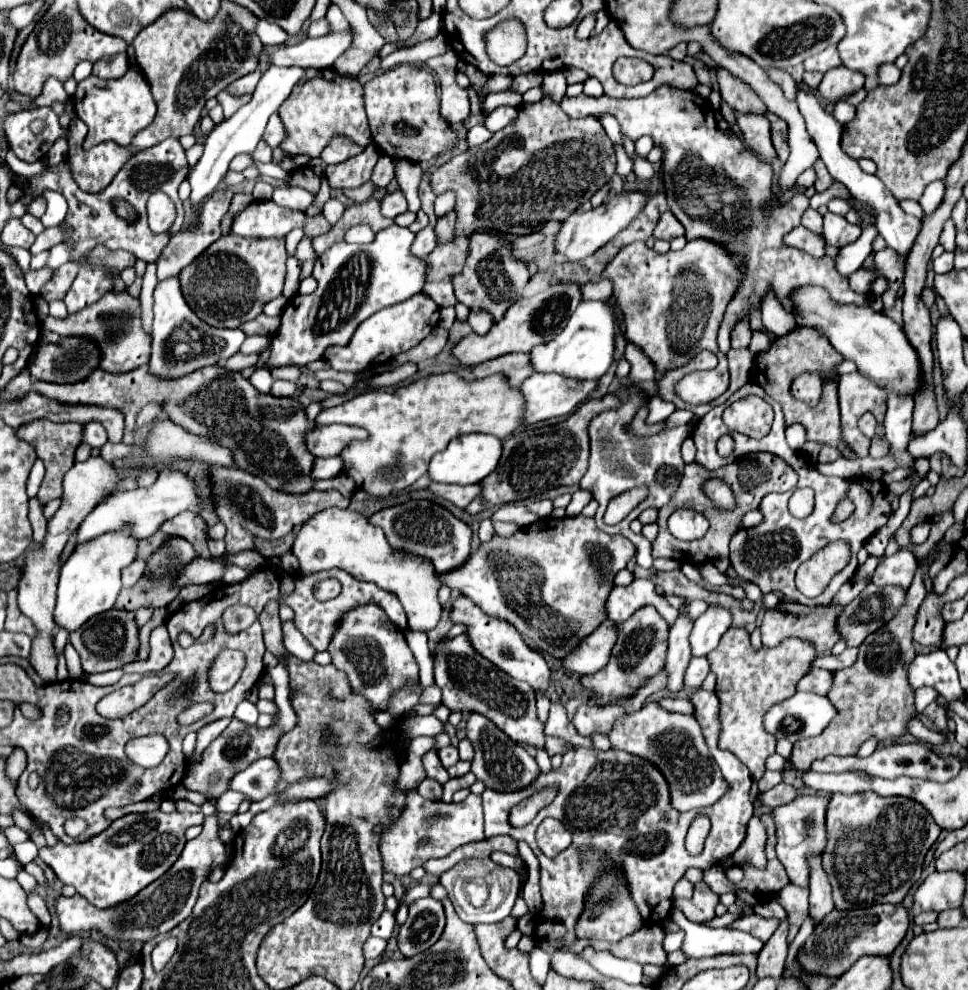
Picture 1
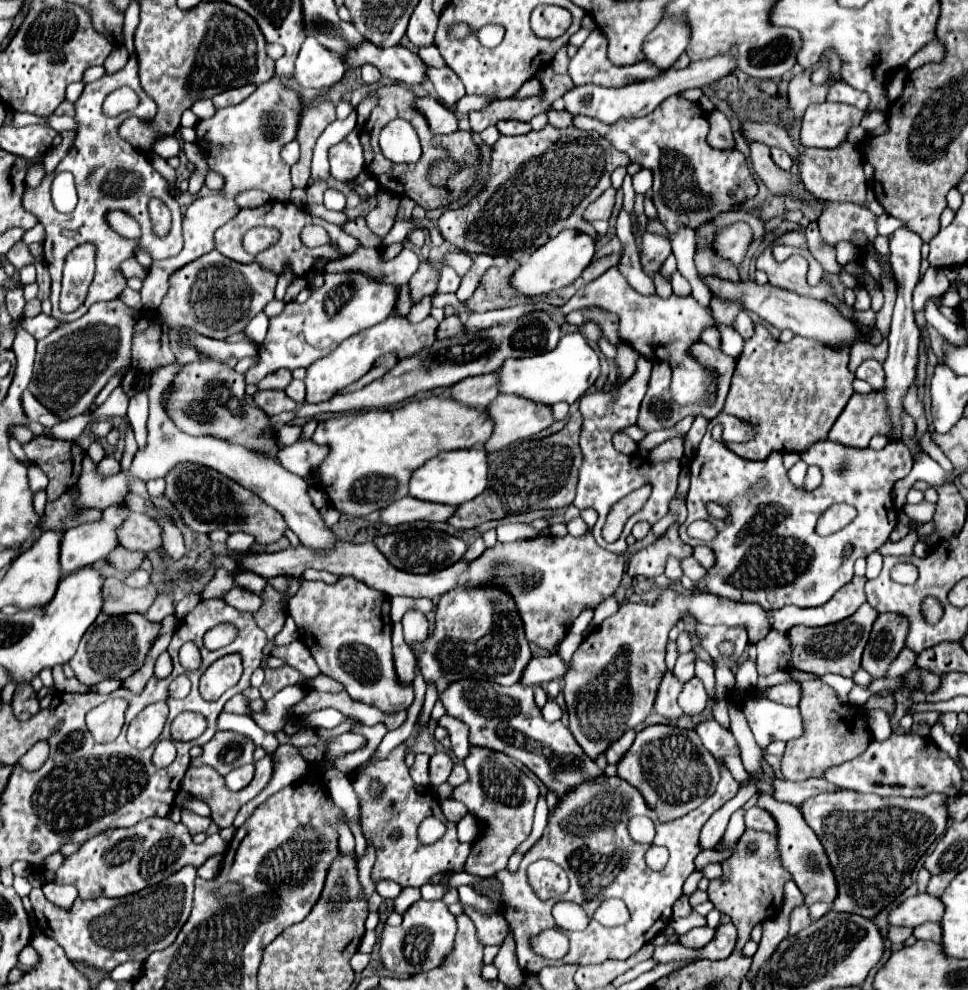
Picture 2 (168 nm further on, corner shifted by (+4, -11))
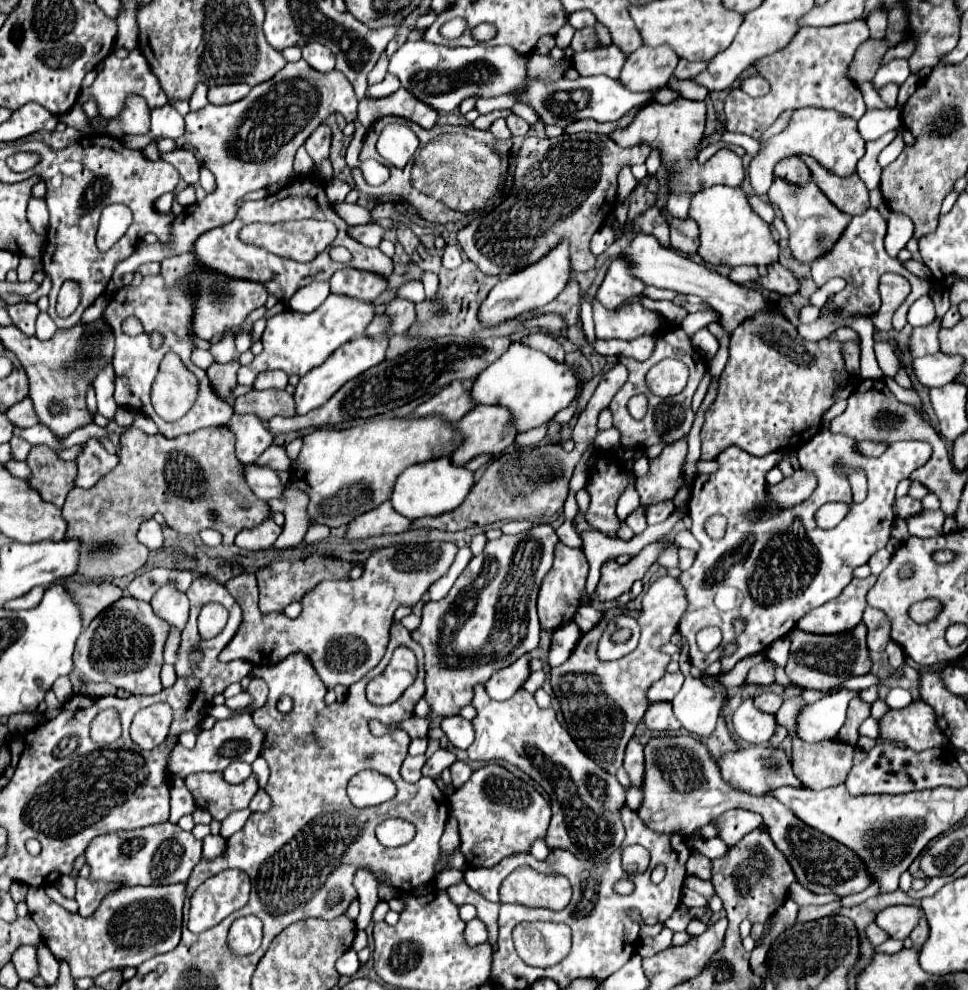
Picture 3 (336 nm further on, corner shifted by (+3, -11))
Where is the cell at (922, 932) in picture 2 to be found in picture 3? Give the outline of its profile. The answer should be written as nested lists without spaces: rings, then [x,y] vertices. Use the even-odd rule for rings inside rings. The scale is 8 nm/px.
[[[923,918],[923,920],[917,924],[917,928],[911,932],[913,946],[921,948],[921,944],[925,944],[925,938],[927,938],[927,936],[929,936],[929,924],[927,924],[927,920]]]

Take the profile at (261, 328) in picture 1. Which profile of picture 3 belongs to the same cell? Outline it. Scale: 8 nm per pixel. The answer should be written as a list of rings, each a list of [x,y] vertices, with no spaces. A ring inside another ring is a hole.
[[[225,334],[217,344],[211,346],[211,354],[215,362],[233,362],[239,358],[239,352],[235,348],[235,338],[231,334]]]

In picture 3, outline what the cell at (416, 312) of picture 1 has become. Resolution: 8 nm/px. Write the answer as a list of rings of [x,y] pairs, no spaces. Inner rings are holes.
[[[361,336],[357,340],[349,340],[349,344],[343,344],[341,348],[337,348],[337,352],[333,352],[333,356],[329,356],[329,360],[325,360],[325,364],[321,364],[321,368],[313,368],[309,370],[309,374],[305,374],[297,388],[295,388],[295,406],[297,406],[297,414],[307,414],[313,408],[319,408],[321,404],[325,404],[325,400],[329,400],[329,396],[333,396],[333,392],[337,392],[337,388],[341,388],[341,384],[345,384],[347,380],[353,380],[353,376],[359,376],[361,372],[367,372],[367,368],[373,368],[377,364],[381,364],[385,360],[385,350],[387,350],[389,338],[369,338],[369,336]]]

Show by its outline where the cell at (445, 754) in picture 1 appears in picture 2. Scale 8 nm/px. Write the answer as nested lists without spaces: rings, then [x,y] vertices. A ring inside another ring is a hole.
[[[436,752],[432,758],[430,758],[430,768],[428,768],[428,774],[430,774],[430,784],[432,786],[440,786],[448,780],[450,772],[452,772],[452,756],[446,754],[446,752]]]

